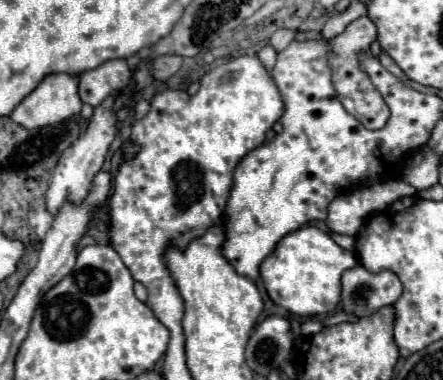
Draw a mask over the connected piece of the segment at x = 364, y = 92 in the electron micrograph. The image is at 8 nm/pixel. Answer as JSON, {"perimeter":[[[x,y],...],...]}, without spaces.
{"perimeter":[[[358,18],[354,24],[350,24],[342,34],[330,40],[332,54],[330,54],[330,66],[332,66],[332,82],[338,92],[338,98],[342,106],[366,128],[377,130],[385,126],[390,117],[390,110],[378,90],[372,86],[370,78],[360,70],[360,54],[370,48],[376,36],[376,26],[370,18]]]}

